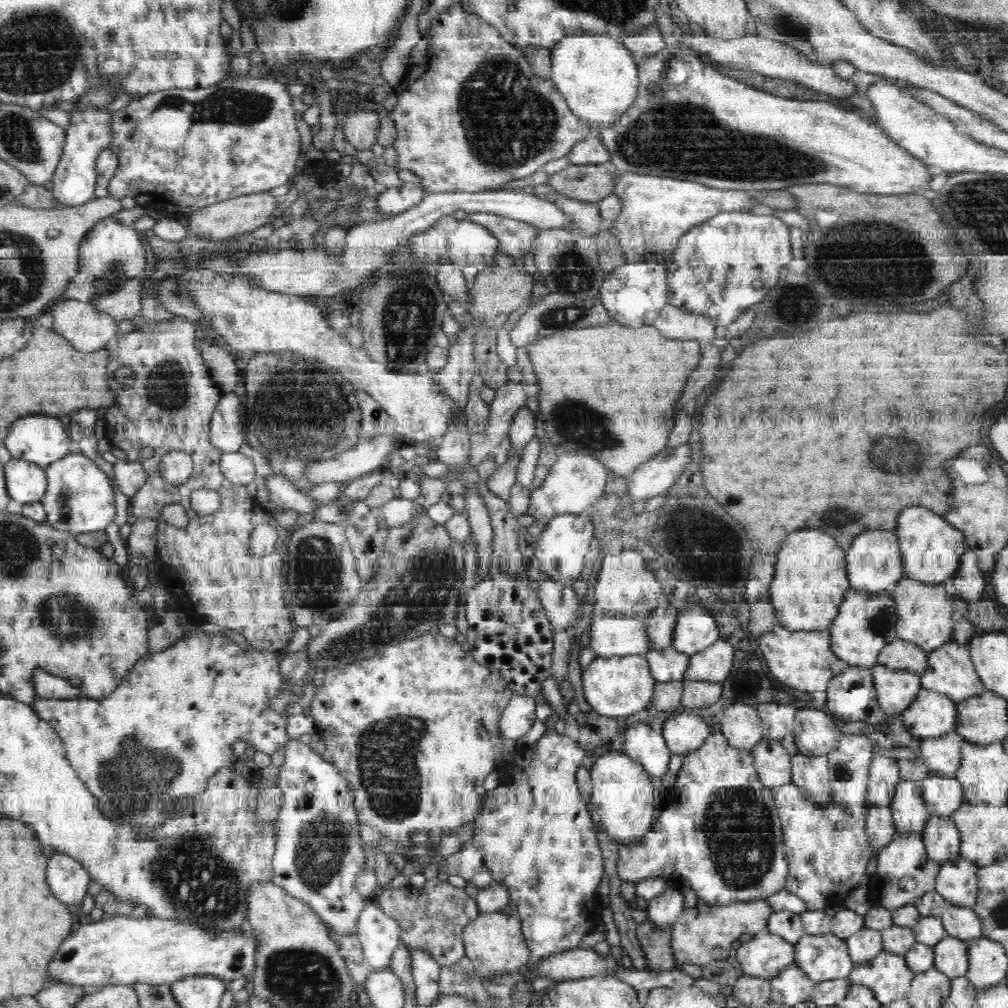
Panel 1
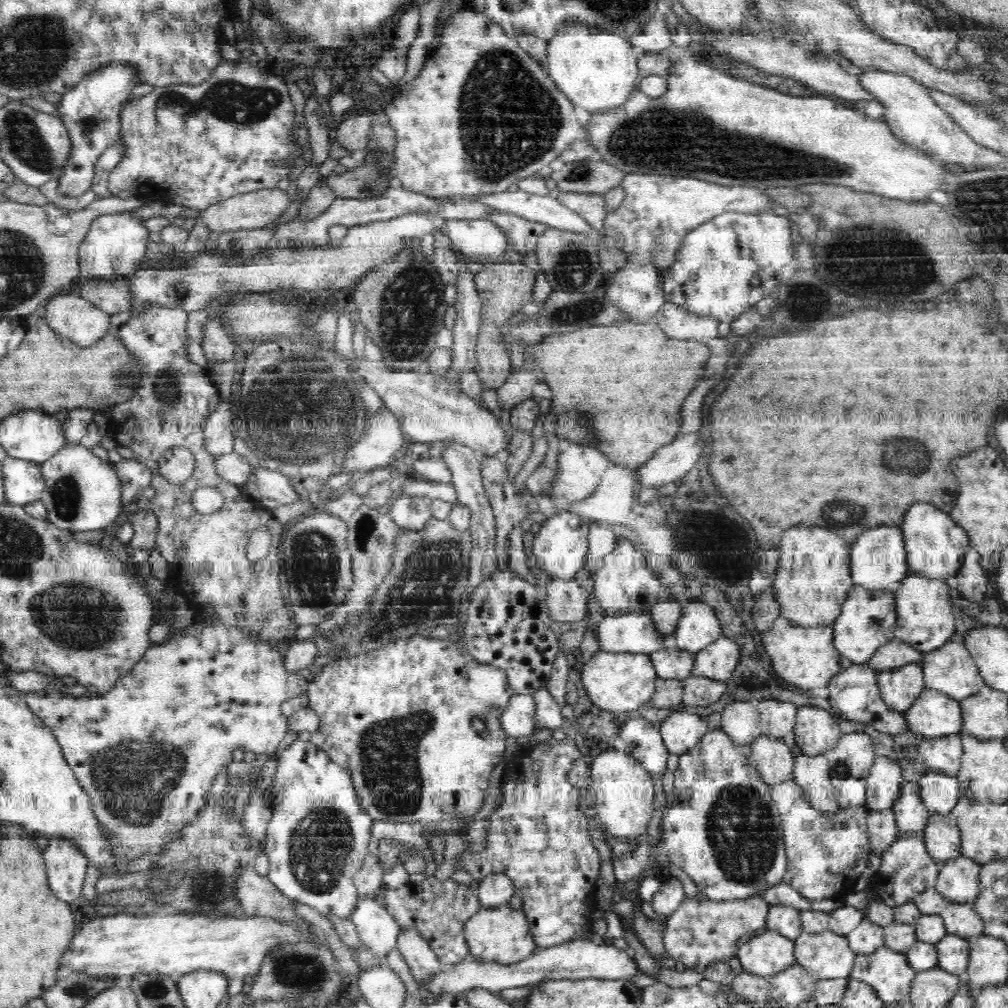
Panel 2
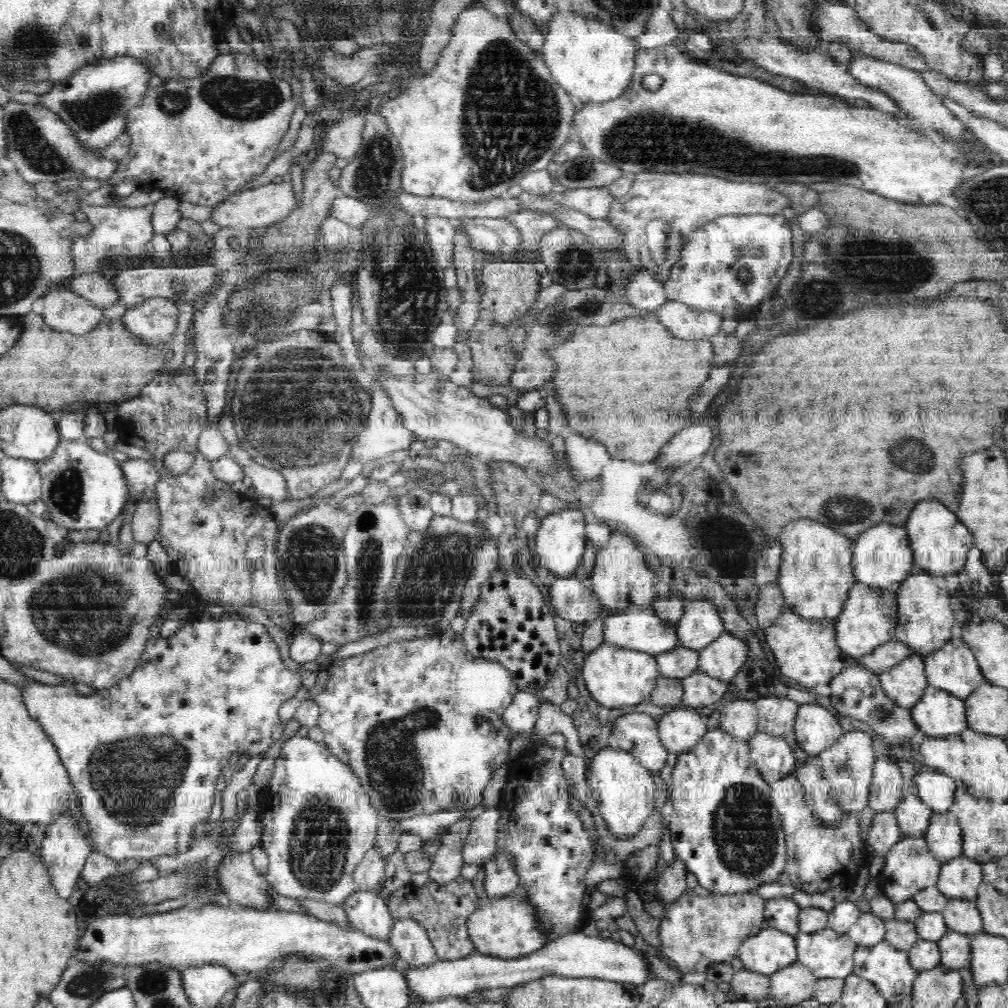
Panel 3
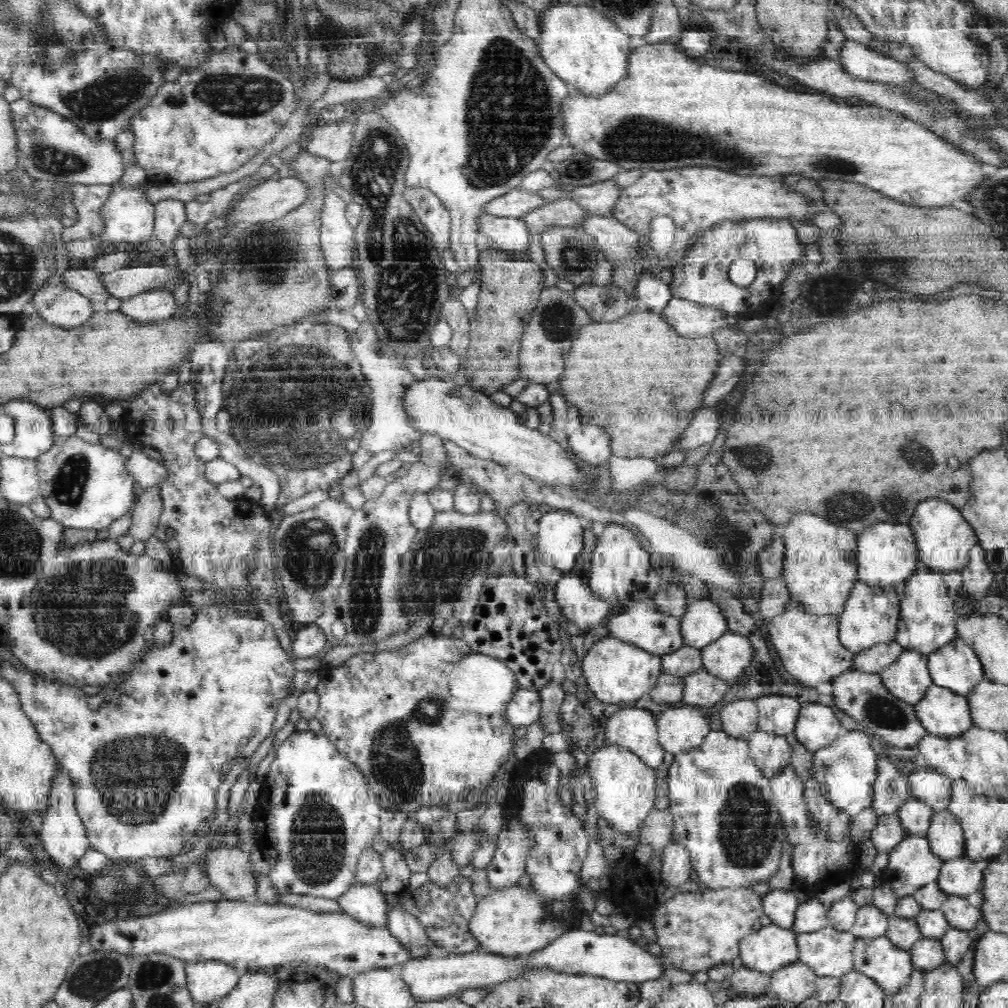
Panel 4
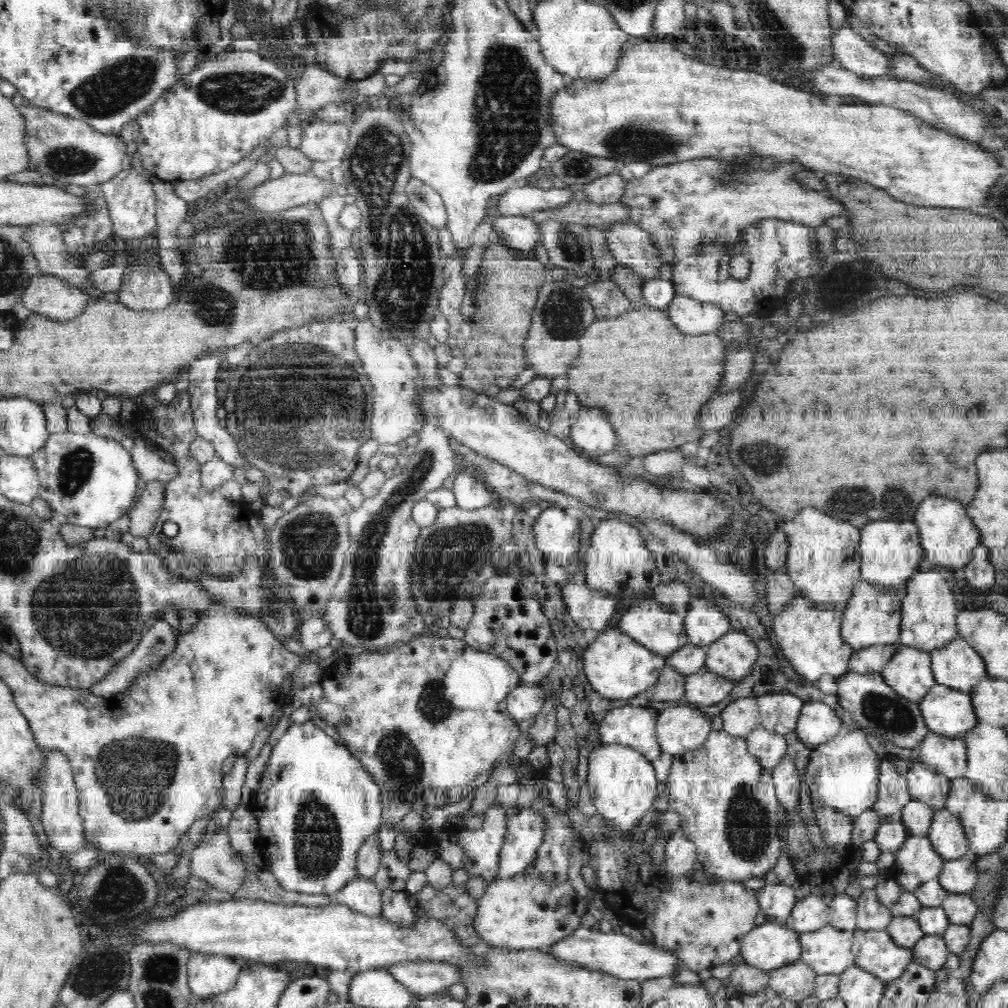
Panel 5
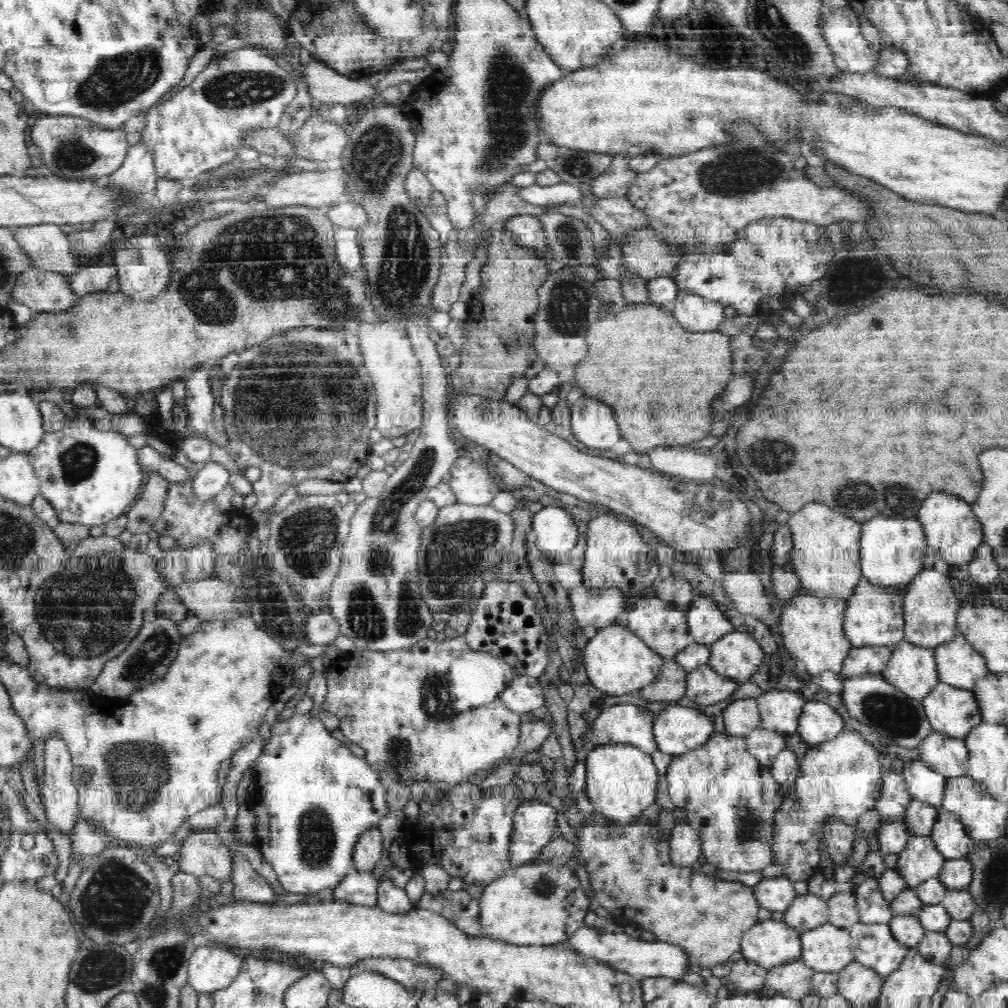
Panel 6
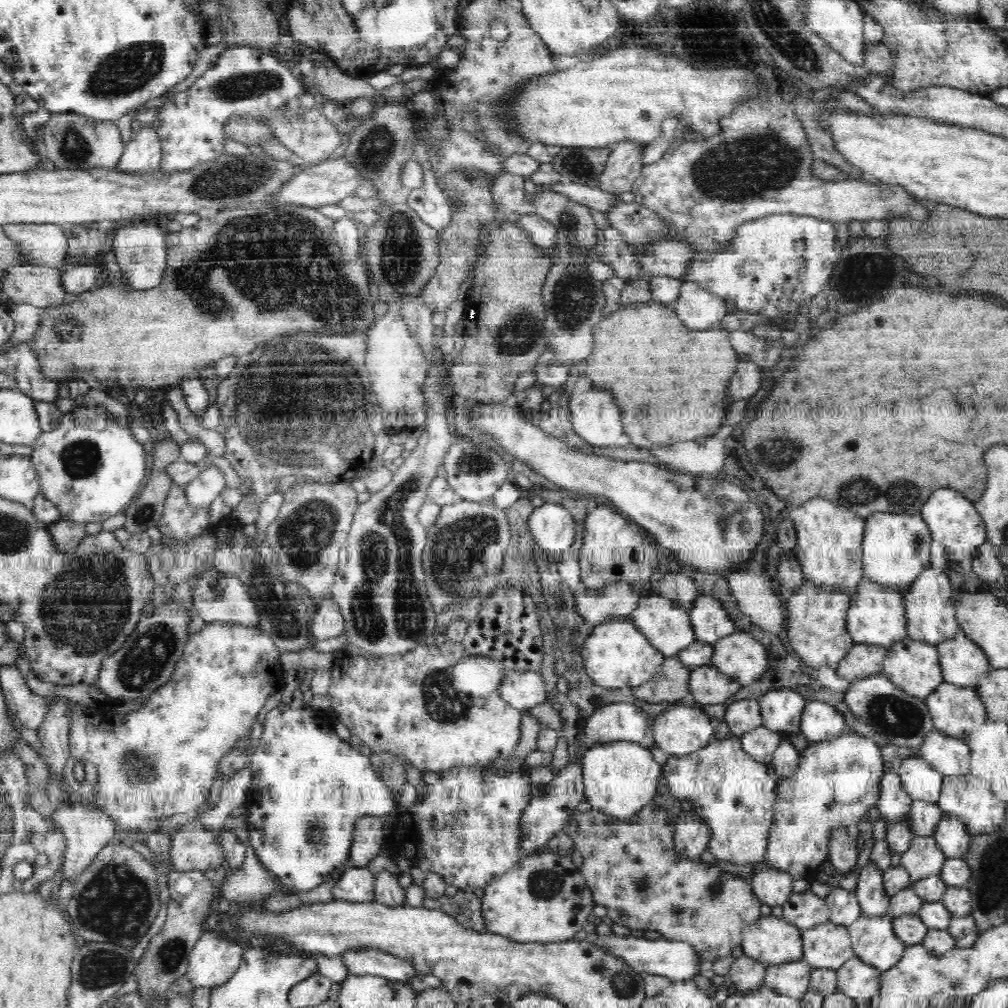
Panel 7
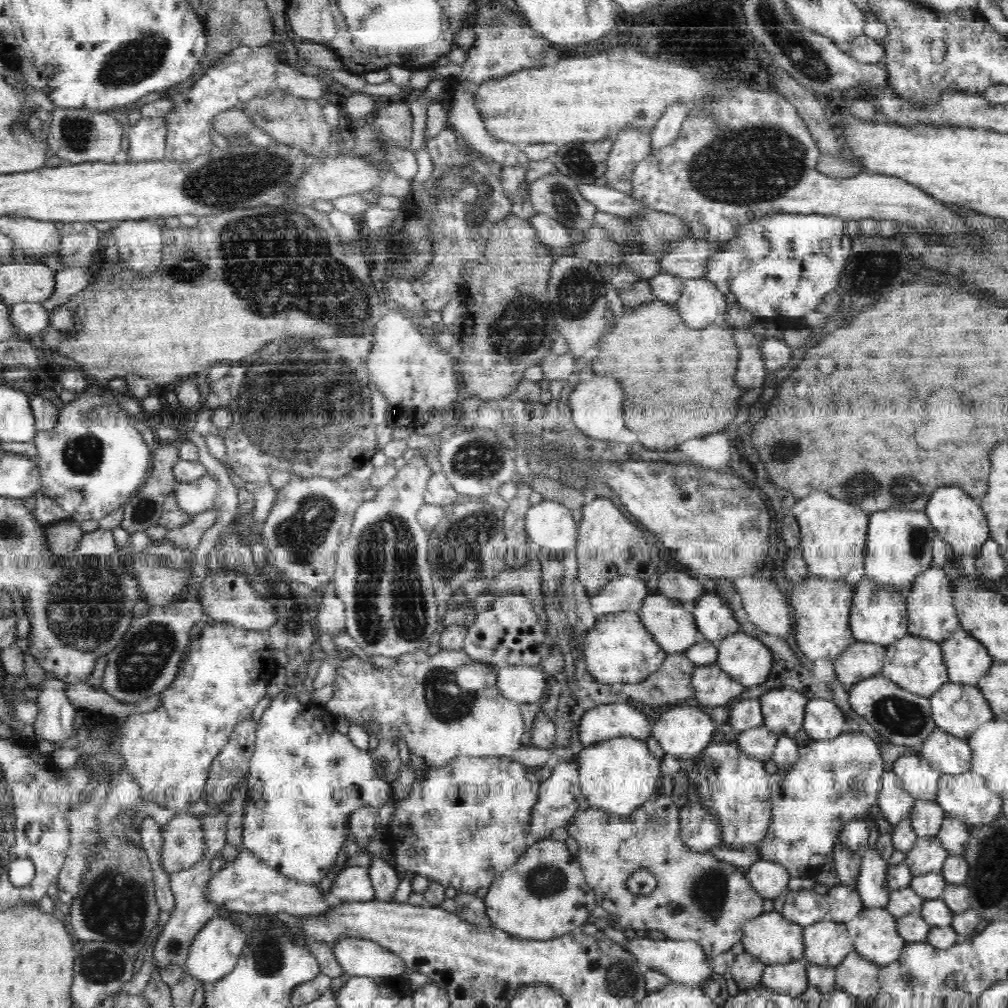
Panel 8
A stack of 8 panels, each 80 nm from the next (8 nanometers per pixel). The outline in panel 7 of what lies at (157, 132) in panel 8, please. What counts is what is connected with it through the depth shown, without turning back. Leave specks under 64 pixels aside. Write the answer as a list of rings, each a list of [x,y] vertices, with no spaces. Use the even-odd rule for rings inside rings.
[[[142,126],[139,132],[132,134],[130,142],[125,145],[117,168],[120,172],[149,172],[159,168],[159,146],[156,131],[151,126]]]

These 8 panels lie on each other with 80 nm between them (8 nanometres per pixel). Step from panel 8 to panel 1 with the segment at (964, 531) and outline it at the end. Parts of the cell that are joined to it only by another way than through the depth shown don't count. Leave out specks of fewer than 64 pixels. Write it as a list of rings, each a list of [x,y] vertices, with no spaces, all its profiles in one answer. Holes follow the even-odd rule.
[[[920,505],[903,508],[894,531],[903,554],[904,578],[922,580],[926,584],[944,583],[953,578],[960,556],[968,549],[960,529],[944,520],[943,515]]]

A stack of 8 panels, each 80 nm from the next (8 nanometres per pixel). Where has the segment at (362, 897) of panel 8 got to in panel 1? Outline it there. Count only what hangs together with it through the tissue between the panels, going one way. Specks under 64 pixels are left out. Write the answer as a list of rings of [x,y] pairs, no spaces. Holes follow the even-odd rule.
[[[373,898],[367,899],[358,916],[357,937],[361,943],[366,966],[373,970],[386,970],[392,956],[401,944],[401,928],[390,918]]]

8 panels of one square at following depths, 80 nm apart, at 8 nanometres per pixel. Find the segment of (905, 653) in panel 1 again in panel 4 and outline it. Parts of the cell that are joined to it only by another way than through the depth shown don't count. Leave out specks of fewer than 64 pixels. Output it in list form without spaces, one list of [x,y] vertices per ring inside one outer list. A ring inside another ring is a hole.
[[[895,640],[891,643],[872,645],[868,649],[856,653],[853,660],[853,668],[865,673],[882,672],[905,650]]]

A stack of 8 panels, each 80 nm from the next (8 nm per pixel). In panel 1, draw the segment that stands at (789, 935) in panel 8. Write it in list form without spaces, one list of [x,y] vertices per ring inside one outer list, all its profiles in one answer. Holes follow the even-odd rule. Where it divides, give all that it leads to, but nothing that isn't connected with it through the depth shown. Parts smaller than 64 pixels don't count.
[[[763,931],[736,950],[743,974],[770,979],[795,962],[795,945],[783,936]]]

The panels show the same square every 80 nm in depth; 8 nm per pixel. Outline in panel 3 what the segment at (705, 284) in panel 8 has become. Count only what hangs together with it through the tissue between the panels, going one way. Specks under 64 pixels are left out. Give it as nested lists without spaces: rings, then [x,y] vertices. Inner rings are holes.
[[[668,301],[657,309],[658,316],[664,327],[668,328],[674,336],[682,340],[710,340],[720,330],[723,316],[713,310],[698,312],[683,302]]]

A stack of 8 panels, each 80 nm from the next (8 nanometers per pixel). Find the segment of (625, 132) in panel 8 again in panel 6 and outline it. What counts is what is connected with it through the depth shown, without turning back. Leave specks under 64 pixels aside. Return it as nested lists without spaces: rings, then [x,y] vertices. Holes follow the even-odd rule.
[[[614,153],[608,170],[592,180],[591,194],[598,200],[616,196],[624,197],[638,176],[638,172],[628,165],[630,160],[631,158],[624,153]]]

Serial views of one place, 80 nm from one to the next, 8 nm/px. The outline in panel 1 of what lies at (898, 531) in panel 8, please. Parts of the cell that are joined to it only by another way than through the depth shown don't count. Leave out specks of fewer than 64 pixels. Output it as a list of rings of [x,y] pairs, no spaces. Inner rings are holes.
[[[876,529],[861,532],[847,550],[847,577],[851,588],[872,593],[890,591],[904,578],[903,554],[894,529]]]

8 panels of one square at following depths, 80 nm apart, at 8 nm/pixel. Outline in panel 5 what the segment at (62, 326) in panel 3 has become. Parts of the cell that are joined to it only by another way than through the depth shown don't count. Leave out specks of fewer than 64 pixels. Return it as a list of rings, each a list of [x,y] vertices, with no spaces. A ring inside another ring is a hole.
[[[41,273],[28,280],[21,293],[21,302],[31,312],[50,320],[72,320],[84,312],[88,294],[58,276]]]

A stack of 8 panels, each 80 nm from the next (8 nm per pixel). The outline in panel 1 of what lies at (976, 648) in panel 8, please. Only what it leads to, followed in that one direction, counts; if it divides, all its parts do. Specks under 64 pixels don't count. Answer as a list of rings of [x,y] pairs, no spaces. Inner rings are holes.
[[[955,640],[929,652],[921,688],[941,692],[956,703],[986,692],[972,664],[968,644],[959,644]]]

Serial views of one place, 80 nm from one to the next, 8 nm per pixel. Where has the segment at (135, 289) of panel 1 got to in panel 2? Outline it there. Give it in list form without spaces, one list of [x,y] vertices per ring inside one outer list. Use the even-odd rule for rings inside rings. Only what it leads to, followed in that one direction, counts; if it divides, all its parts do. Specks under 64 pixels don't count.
[[[128,279],[121,281],[80,281],[76,290],[77,294],[90,301],[100,310],[107,312],[109,315],[118,314],[118,312],[128,312],[134,310],[134,295],[130,289]]]

